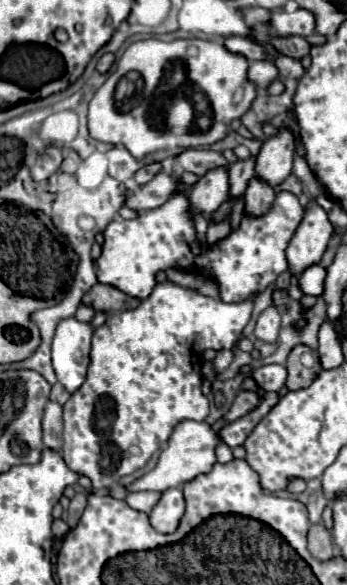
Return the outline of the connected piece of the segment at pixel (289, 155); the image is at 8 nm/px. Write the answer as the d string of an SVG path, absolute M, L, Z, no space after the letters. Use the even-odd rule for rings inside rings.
M281 129L279 135L269 137L255 159L255 177L269 187L281 185L293 169L293 147L295 139L287 129Z

